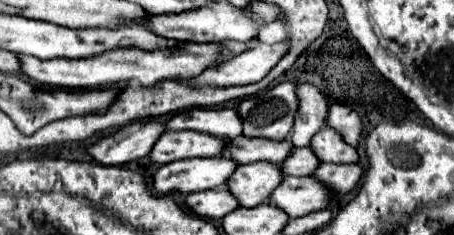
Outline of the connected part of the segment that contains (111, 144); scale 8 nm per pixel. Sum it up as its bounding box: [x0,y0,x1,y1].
[89,120,167,166]

